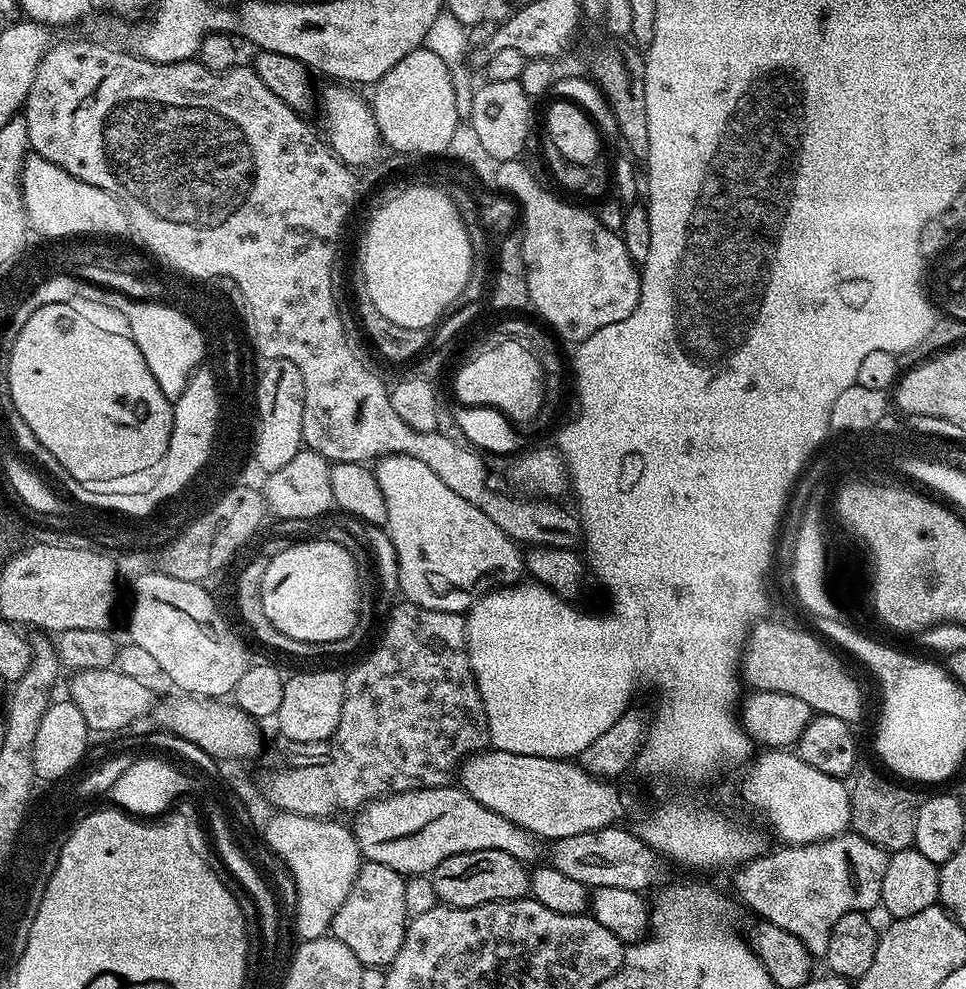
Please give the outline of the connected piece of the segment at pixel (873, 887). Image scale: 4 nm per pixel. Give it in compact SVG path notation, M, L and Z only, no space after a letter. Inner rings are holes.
M853 830L842 832L830 840L820 840L817 844L789 844L777 849L777 852L765 851L754 856L735 869L737 872L732 884L736 887L736 896L750 911L757 912L755 915L759 919L774 922L774 926L782 926L782 930L790 930L790 934L806 946L813 958L823 958L834 922L838 922L842 914L868 914L872 907L880 904L882 878L886 878L889 853Z

